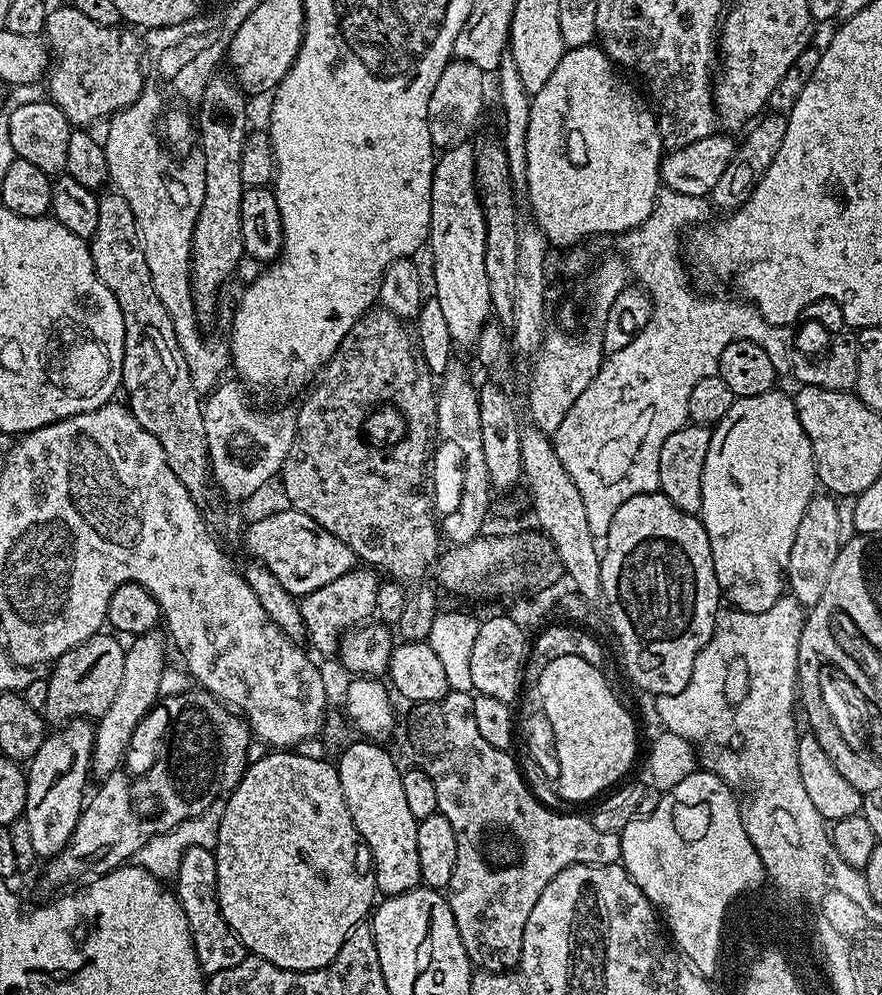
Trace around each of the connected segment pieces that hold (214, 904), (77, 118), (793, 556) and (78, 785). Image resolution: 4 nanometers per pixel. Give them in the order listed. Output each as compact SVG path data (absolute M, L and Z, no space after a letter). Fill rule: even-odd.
M194 846L186 850L186 854L182 854L182 866L178 866L174 891L186 914L186 922L190 926L200 971L205 977L218 974L222 970L230 970L230 966L238 966L238 962L242 962L250 955L238 938L238 934L230 930L226 918L222 918L216 893L216 854L213 849Z
M65 6L49 11L43 35L52 59L46 73L47 95L73 126L92 126L88 124L110 118L142 94L146 49L139 31L128 26L98 26L82 10Z
M831 494L813 496L810 506L806 506L806 514L802 514L794 546L790 546L786 588L790 595L808 610L822 598L822 590L826 590L830 569L834 567L834 558L838 558L842 543L840 535L845 521L840 517L840 508L836 504L839 504L837 497Z
M91 719L70 720L57 727L53 734L45 735L38 754L27 765L28 785L26 806L22 819L30 826L30 838L34 838L37 857L51 858L70 842L74 826L78 826L80 810L86 803L84 787L90 781L92 747L96 730Z

